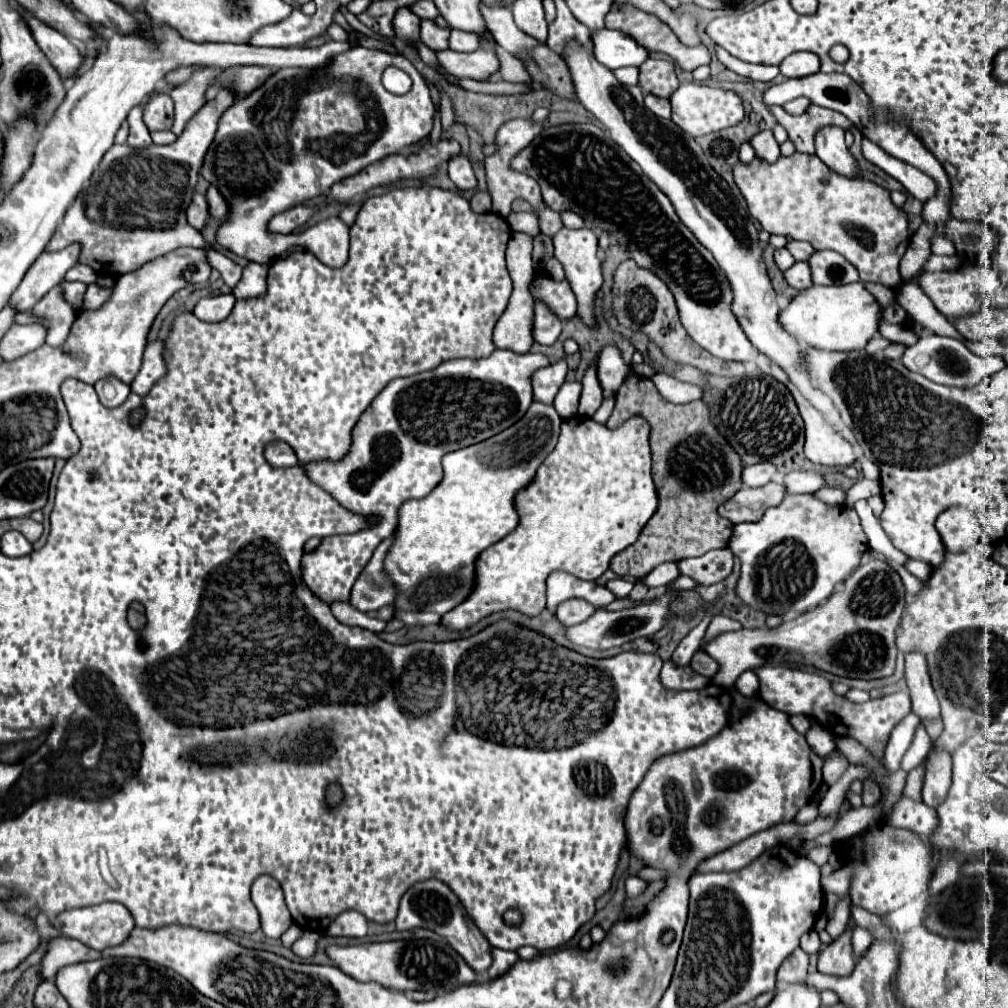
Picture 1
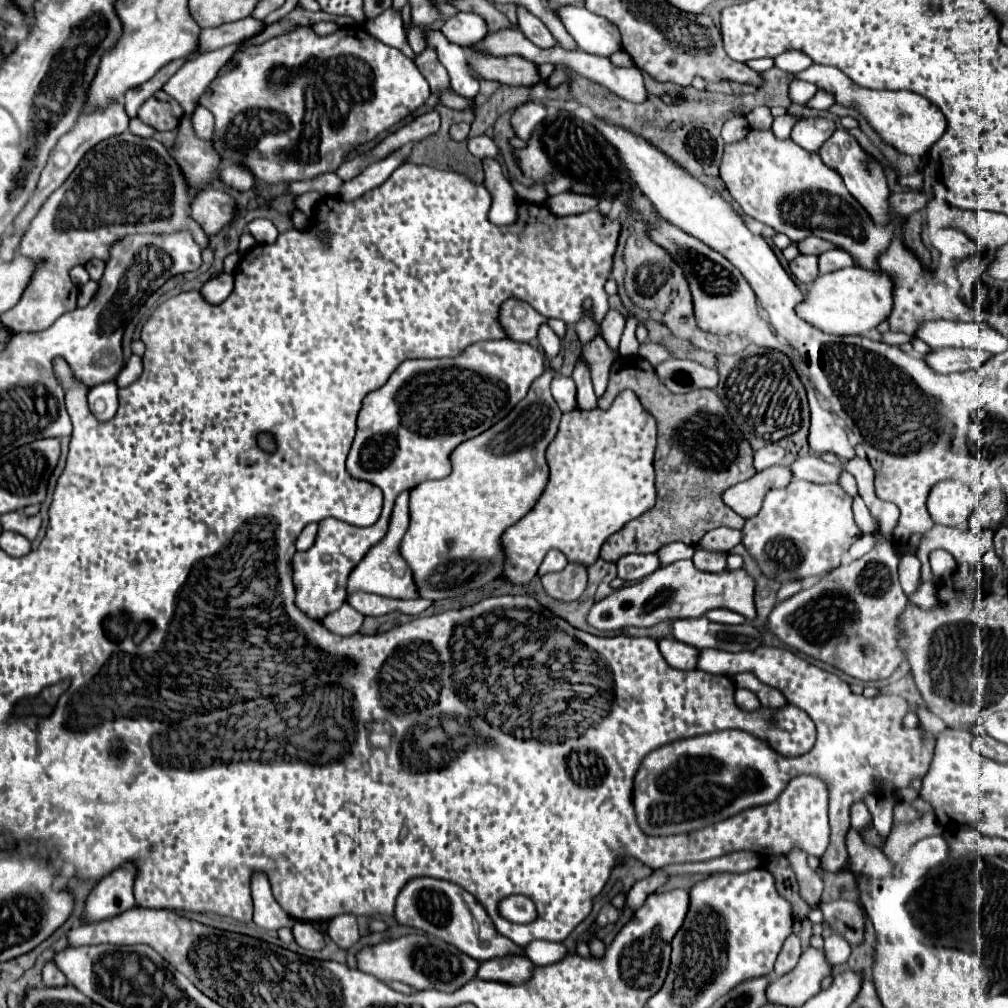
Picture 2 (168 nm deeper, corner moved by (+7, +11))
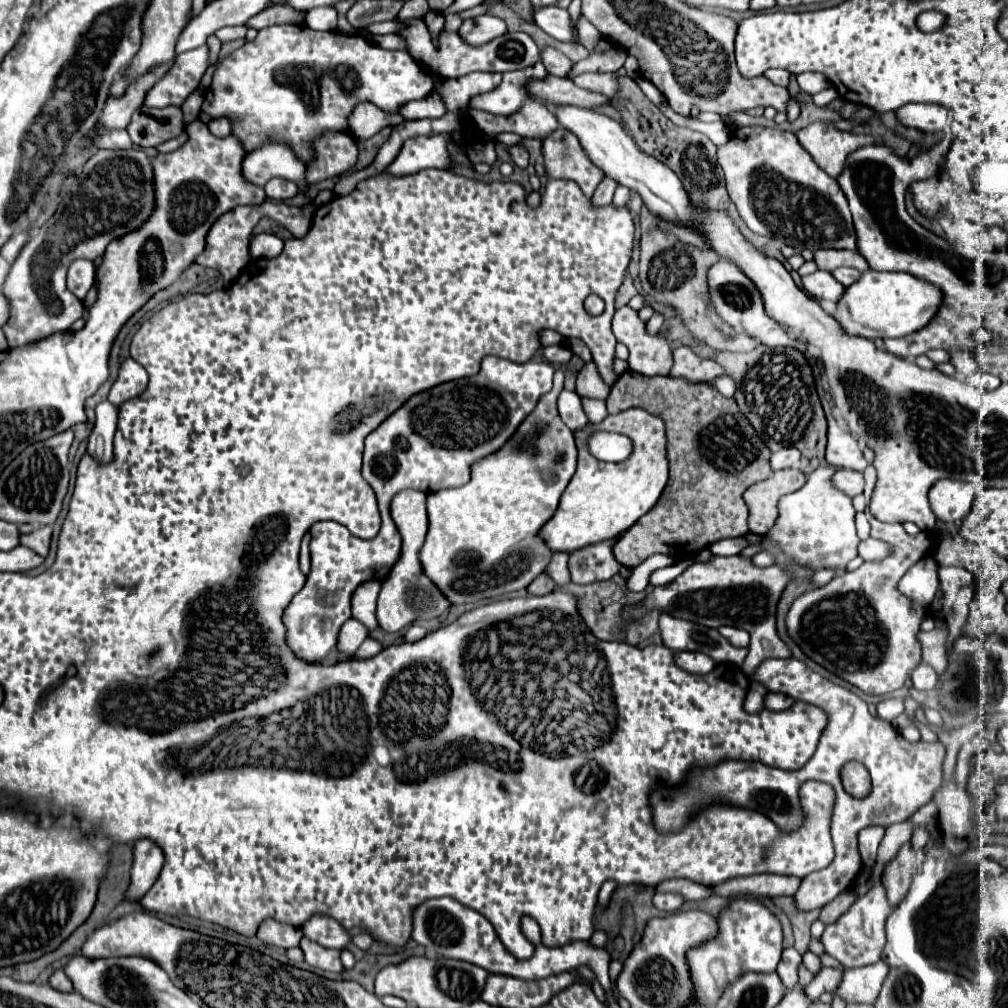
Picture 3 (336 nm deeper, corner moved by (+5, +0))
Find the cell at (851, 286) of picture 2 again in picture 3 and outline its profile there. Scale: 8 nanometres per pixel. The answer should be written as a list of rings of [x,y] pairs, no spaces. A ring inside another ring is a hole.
[[[864,271],[860,279],[846,287],[846,293],[836,303],[836,313],[832,315],[846,335],[858,335],[866,339],[886,339],[886,337],[904,337],[922,329],[940,307],[940,291],[920,281],[908,273],[882,273],[882,271]]]

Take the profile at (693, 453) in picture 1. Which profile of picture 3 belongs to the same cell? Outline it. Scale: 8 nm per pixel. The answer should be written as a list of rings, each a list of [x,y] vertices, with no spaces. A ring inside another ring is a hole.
[[[628,369],[612,385],[606,405],[610,415],[628,407],[646,409],[666,423],[668,439],[668,485],[654,509],[614,543],[614,557],[620,565],[634,569],[656,553],[682,561],[696,557],[720,539],[750,533],[742,493],[750,485],[770,477],[770,451],[740,413],[734,399],[722,397],[706,383],[690,383],[676,377],[646,377]],[[684,473],[690,475],[690,481],[682,479]]]

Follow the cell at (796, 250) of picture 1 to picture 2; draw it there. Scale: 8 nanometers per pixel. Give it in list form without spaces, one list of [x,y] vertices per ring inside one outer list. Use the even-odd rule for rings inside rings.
[[[810,236],[802,242],[798,242],[798,248],[802,254],[814,254],[814,256],[820,256],[822,252],[828,252],[828,250],[834,250],[836,246],[832,242],[826,242],[826,240],[820,240],[816,236]]]

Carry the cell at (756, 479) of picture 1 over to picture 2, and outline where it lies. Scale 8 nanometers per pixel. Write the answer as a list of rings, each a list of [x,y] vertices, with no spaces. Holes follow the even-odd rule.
[[[768,444],[768,446],[760,448],[760,450],[756,450],[756,454],[754,454],[754,466],[756,466],[756,470],[764,470],[768,466],[778,464],[784,458],[784,454],[786,454],[786,450],[782,446]]]

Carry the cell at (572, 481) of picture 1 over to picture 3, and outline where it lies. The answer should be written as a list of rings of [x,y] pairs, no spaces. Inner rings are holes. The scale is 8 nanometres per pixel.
[[[630,407],[618,415],[608,415],[602,423],[586,425],[574,433],[578,447],[578,467],[568,487],[564,489],[556,513],[544,523],[538,537],[548,549],[572,553],[576,549],[614,539],[646,515],[658,501],[668,481],[666,461],[666,433],[664,421],[650,415],[640,407]],[[596,431],[614,431],[630,437],[634,453],[620,463],[604,463],[588,453],[588,439]],[[552,545],[578,545],[578,547],[552,547]]]

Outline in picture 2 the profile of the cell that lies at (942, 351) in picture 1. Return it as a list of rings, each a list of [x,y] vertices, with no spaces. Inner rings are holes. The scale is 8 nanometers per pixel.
[[[934,350],[926,356],[928,366],[932,370],[950,374],[950,372],[966,372],[980,368],[990,358],[988,352],[978,350]]]

